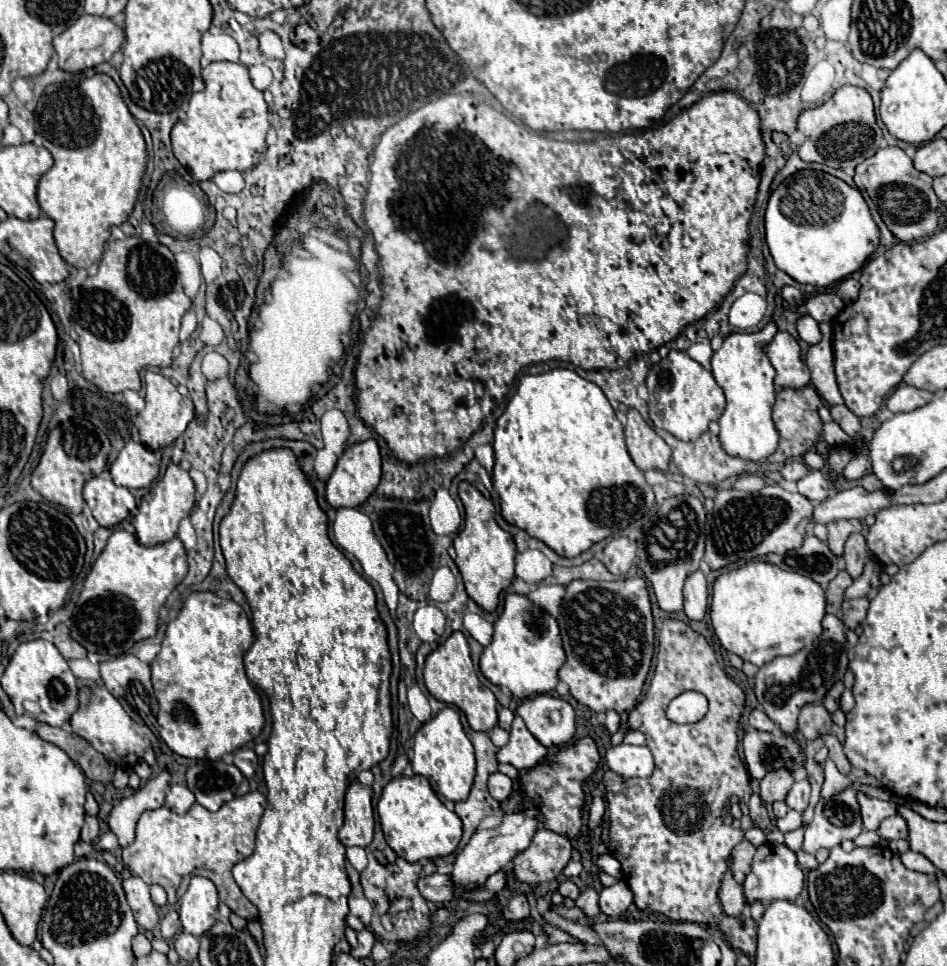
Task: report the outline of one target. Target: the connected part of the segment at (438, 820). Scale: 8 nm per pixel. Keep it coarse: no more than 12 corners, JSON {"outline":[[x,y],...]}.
{"outline":[[422,775],[394,777],[376,805],[406,861],[450,855],[462,821]]}

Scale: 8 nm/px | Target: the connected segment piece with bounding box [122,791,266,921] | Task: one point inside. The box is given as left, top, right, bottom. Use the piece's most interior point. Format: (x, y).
(209, 843)

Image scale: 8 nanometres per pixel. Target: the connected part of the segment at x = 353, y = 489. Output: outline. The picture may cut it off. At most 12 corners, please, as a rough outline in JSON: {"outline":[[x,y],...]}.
{"outline":[[374,439],[346,447],[330,479],[332,507],[358,507],[382,477]]}

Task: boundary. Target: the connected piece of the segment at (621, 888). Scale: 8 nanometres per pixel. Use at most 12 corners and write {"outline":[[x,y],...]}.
{"outline":[[626,881],[600,891],[600,909],[608,917],[632,905]]}

